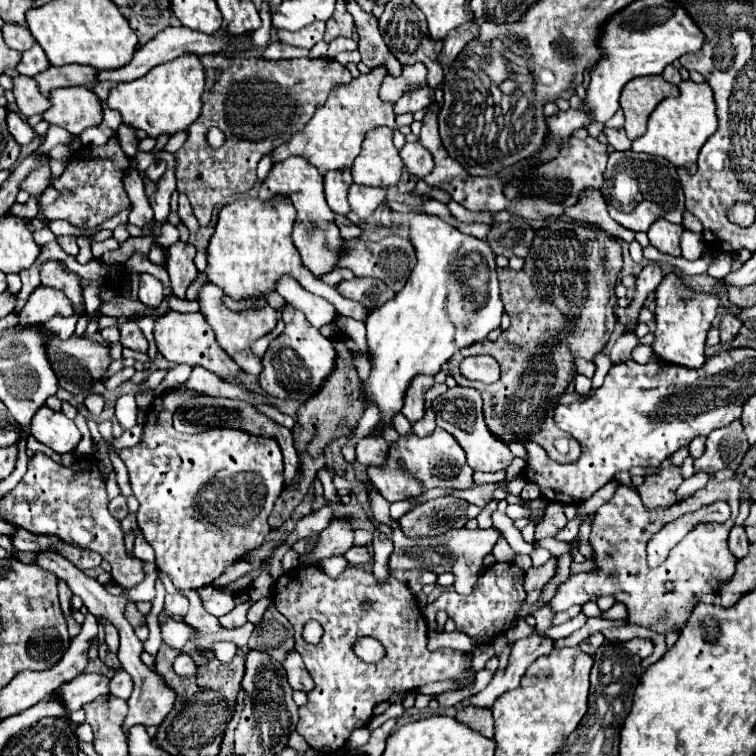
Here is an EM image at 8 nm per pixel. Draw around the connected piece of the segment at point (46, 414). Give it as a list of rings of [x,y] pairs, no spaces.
[[[43,406],[43,410],[39,410],[39,414],[35,414],[31,420],[31,434],[59,454],[75,450],[81,440],[81,432],[77,430],[75,422],[61,410],[51,410],[49,406]]]

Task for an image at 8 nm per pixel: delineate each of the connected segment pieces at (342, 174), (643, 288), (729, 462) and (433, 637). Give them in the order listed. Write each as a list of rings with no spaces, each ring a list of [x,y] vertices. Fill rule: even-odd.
[[[337,170],[337,172],[327,172],[323,176],[325,180],[325,198],[327,204],[333,212],[337,214],[347,214],[349,212],[349,202],[347,202],[347,190],[351,186],[351,172],[349,170]]]
[[[649,262],[649,264],[641,270],[641,274],[637,276],[635,300],[633,300],[633,302],[629,304],[629,308],[627,308],[627,316],[629,316],[627,326],[629,326],[629,330],[635,328],[637,314],[639,314],[639,310],[641,310],[645,298],[649,296],[649,292],[653,292],[653,290],[657,288],[657,284],[661,282],[661,278],[663,278],[663,272],[661,272],[661,266],[659,266],[657,262]]]
[[[741,420],[731,422],[731,426],[723,426],[713,430],[707,436],[705,454],[695,460],[695,470],[705,470],[707,474],[715,474],[723,468],[737,468],[749,450],[747,434],[743,430]]]
[[[457,630],[453,632],[437,633],[429,631],[427,648],[434,651],[438,648],[451,648],[453,650],[472,652],[475,648],[475,642],[466,634]]]

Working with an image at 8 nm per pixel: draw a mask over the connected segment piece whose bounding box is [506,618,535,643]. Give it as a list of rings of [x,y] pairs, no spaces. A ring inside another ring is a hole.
[[[522,618],[517,619],[507,630],[506,635],[509,643],[514,643],[520,638],[529,636],[535,632],[535,627],[529,626]]]

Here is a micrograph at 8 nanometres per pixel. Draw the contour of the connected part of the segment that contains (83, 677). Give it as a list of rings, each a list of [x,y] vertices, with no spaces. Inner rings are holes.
[[[83,672],[79,674],[77,678],[73,678],[71,682],[63,684],[59,690],[55,690],[65,708],[67,708],[67,714],[65,718],[69,718],[69,714],[73,710],[79,710],[83,704],[99,698],[99,696],[105,696],[109,694],[109,678],[103,676],[103,674],[95,674],[95,672]]]

